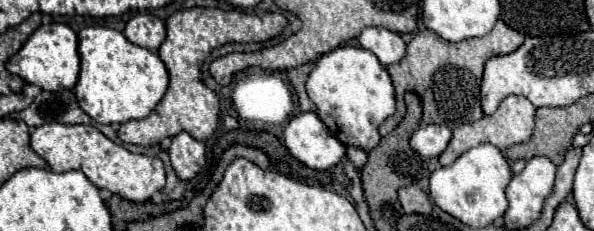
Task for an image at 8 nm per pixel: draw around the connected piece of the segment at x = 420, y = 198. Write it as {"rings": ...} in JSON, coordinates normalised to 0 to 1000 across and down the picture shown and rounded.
{"rings":[[[700,797],[680,805],[670,823],[670,866],[680,900],[684,926],[724,926],[727,918],[727,874],[714,823],[707,823]]]}

